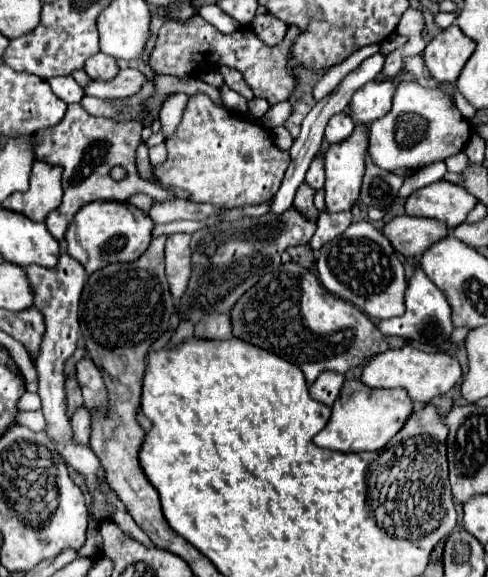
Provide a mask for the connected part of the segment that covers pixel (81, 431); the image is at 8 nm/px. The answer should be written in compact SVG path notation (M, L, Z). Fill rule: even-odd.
M84 405L78 407L76 413L72 415L72 429L74 429L76 439L80 443L88 443L90 431L92 431L92 415L90 415L90 411Z

